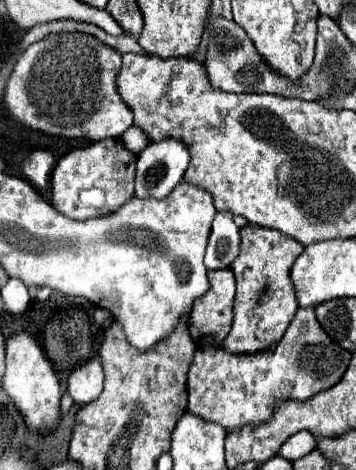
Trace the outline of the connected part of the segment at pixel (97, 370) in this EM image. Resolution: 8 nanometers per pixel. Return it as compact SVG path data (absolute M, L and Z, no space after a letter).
M93 357L83 367L75 369L67 379L67 393L77 405L95 401L103 391L103 369L99 357Z

